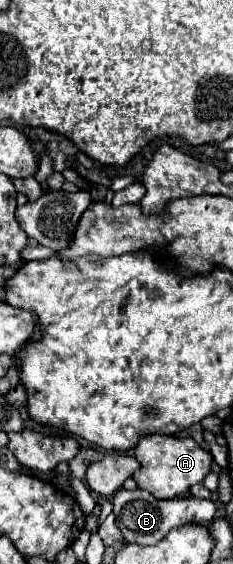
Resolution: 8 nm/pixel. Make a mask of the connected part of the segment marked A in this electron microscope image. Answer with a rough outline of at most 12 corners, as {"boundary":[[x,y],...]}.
{"boundary":[[147,435],[133,479],[175,499],[211,473],[211,453],[191,437]]}

